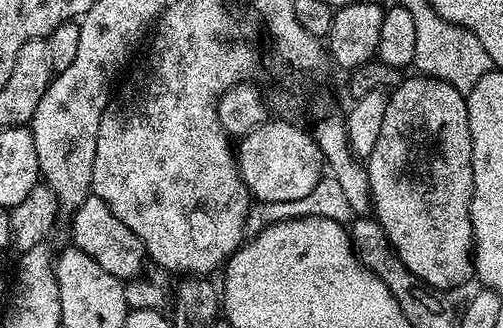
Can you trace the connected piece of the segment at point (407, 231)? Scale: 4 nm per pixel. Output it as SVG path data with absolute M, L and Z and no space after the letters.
M417 73L403 78L397 87L389 92L384 121L381 123L380 135L376 140L376 147L372 149L364 166L370 182L370 202L372 204L373 218L384 229L388 241L394 246L394 251L404 261L404 265L412 272L421 283L446 293L449 287L458 287L466 283L474 275L474 234L470 224L470 202L472 201L472 137L468 129L468 109L466 108L466 95L457 91L439 79L432 79Z

